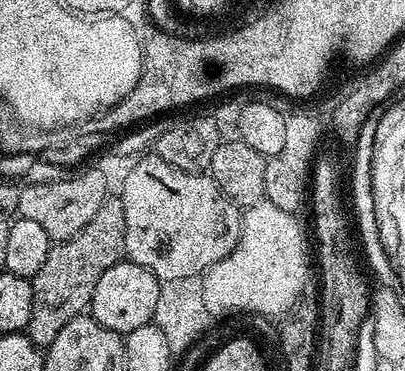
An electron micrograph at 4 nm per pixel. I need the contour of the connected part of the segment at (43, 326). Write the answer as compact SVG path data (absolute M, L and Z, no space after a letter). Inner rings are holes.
M118 195L107 196L106 202L92 215L92 220L72 239L51 244L48 259L40 266L40 271L30 281L32 287L32 315L24 330L30 342L45 347L60 335L60 327L72 318L85 314L90 307L92 291L100 283L100 275L108 271L120 260L126 251L124 243L124 211L122 198Z

